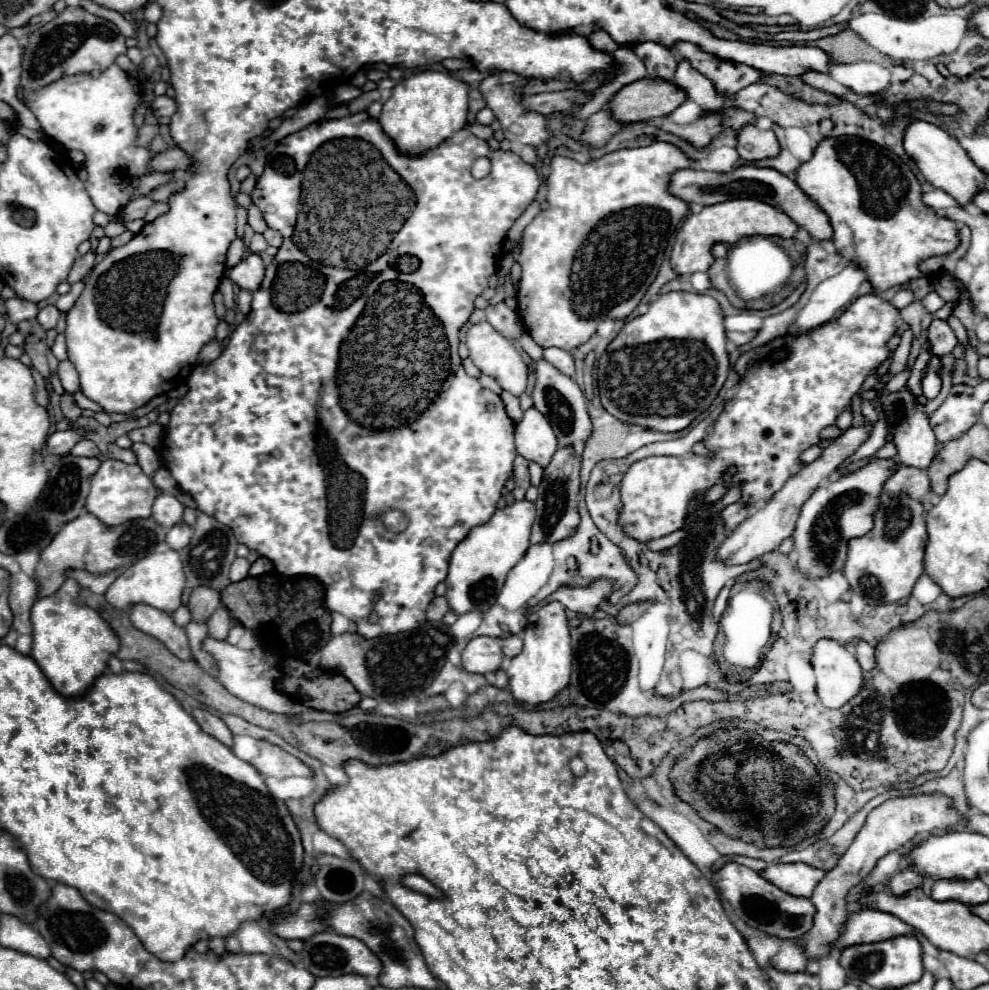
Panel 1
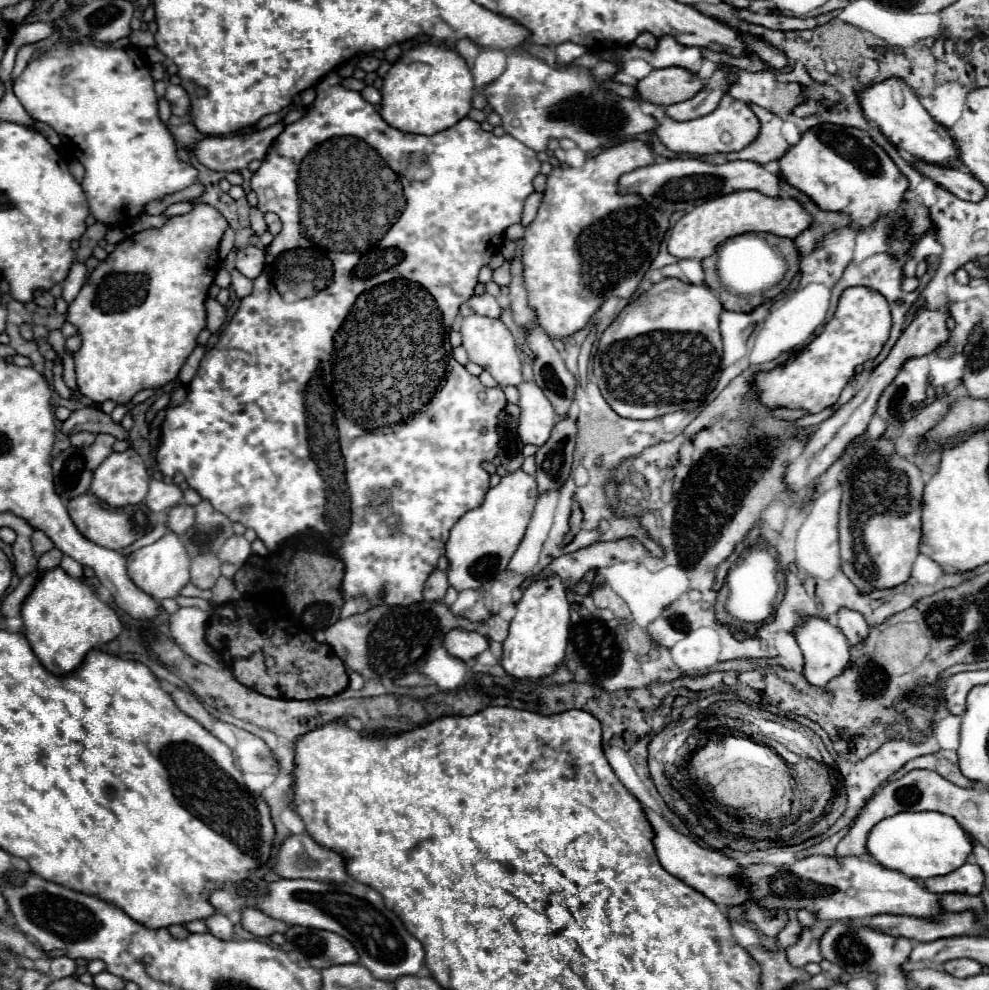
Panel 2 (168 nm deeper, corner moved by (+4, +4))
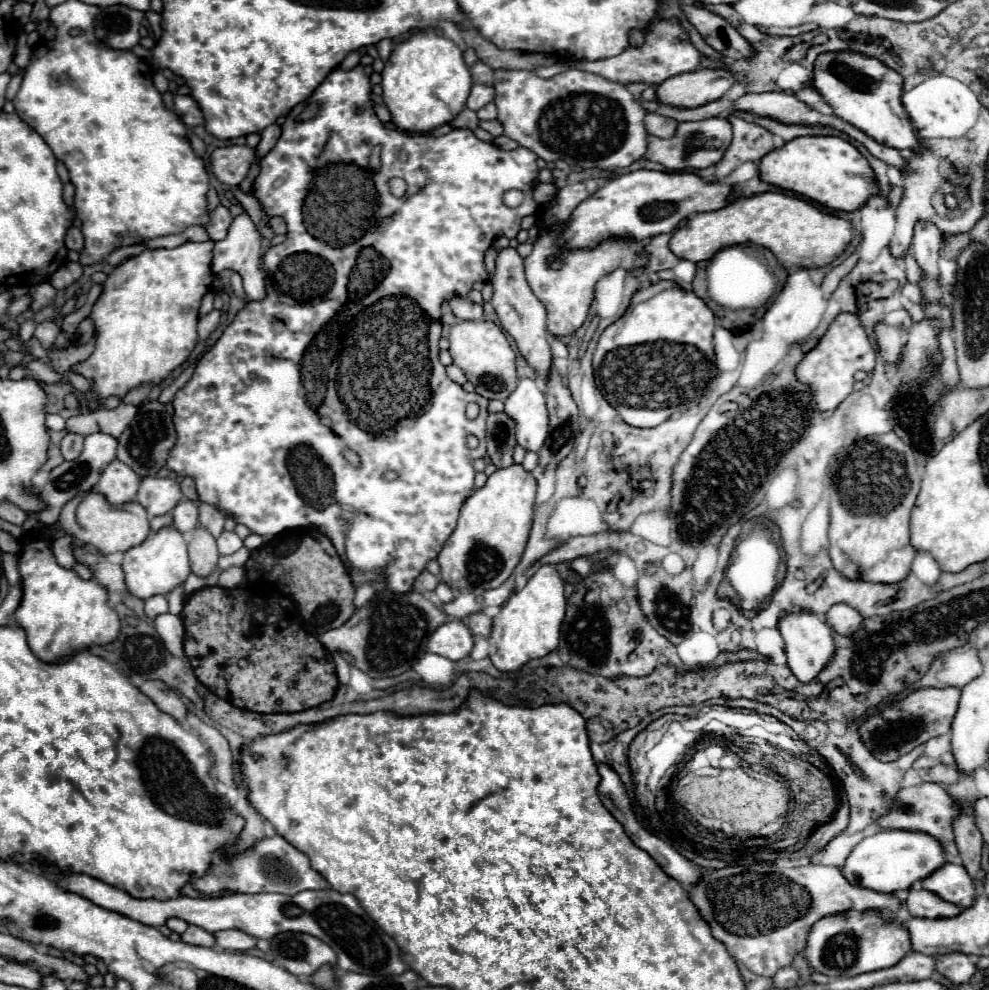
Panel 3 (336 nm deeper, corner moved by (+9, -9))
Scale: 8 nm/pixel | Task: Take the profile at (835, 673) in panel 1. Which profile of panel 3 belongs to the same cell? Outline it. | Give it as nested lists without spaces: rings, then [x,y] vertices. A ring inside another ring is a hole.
[[[799,610],[799,612],[787,612],[779,618],[779,632],[785,642],[785,654],[787,654],[787,664],[791,672],[801,682],[811,682],[825,668],[825,662],[829,662],[835,650],[835,642],[833,642],[829,624],[813,612]]]

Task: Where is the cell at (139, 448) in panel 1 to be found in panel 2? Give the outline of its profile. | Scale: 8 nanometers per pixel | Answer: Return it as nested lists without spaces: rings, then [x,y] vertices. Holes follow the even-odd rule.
[[[84,407],[74,411],[64,423],[62,423],[62,433],[64,435],[74,435],[80,431],[90,431],[94,435],[98,433],[110,433],[116,439],[128,439],[128,431],[122,425],[116,425],[110,415],[106,415],[102,409],[96,407]]]

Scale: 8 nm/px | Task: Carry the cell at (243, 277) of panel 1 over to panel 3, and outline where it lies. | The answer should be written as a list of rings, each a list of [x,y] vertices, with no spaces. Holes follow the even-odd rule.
[[[247,212],[239,214],[233,218],[231,226],[229,226],[229,234],[215,242],[215,258],[213,258],[213,274],[219,274],[225,268],[231,268],[235,272],[241,274],[243,278],[243,286],[245,286],[245,294],[249,300],[263,300],[265,298],[265,274],[259,268],[261,262],[261,234],[257,230],[257,226],[253,224],[253,220],[249,218]]]

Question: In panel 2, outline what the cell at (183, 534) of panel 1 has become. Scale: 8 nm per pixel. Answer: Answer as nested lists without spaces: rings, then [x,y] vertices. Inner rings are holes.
[[[186,503],[176,505],[174,509],[170,509],[166,525],[172,533],[182,535],[186,529],[190,529],[190,525],[194,525],[194,507],[190,507]]]

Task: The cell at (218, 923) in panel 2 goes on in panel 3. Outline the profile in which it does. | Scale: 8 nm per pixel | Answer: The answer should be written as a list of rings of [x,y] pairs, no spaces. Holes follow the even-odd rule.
[[[189,926],[183,934],[181,934],[181,940],[187,942],[187,944],[193,944],[193,946],[207,946],[207,948],[213,948],[215,946],[215,938],[201,930],[199,926]]]

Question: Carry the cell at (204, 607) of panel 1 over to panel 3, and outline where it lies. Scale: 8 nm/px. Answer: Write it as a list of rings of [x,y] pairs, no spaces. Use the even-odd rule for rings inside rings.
[[[197,526],[193,530],[193,536],[189,540],[189,560],[191,560],[191,570],[199,576],[207,576],[215,570],[219,552],[213,534],[205,526]]]

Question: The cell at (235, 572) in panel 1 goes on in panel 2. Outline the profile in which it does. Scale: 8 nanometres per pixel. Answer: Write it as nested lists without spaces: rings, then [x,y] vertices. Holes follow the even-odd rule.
[[[230,537],[226,545],[222,547],[222,553],[218,555],[220,563],[230,563],[230,565],[242,565],[250,557],[250,543],[244,537]]]

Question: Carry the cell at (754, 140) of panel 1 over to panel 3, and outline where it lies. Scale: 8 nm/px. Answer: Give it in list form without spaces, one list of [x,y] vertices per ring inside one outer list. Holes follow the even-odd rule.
[[[707,118],[699,122],[679,122],[677,130],[671,138],[657,138],[657,136],[647,136],[647,152],[645,158],[663,164],[669,172],[679,172],[679,170],[699,170],[699,168],[709,168],[721,160],[725,154],[727,146],[731,142],[731,126],[725,118]]]

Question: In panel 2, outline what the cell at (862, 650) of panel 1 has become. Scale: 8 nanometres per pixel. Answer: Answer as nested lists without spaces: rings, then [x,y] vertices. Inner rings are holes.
[[[840,609],[836,619],[838,619],[840,631],[846,635],[850,645],[858,645],[868,637],[868,625],[860,613],[850,609]]]

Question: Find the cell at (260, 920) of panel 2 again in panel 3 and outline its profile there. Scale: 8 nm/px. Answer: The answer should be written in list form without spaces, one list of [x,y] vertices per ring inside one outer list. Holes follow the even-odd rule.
[[[223,930],[223,932],[213,932],[217,948],[223,950],[233,950],[233,952],[245,952],[255,946],[257,938],[241,932],[241,930]]]

